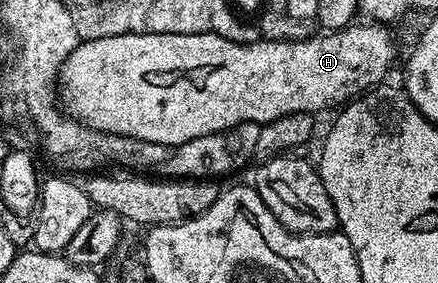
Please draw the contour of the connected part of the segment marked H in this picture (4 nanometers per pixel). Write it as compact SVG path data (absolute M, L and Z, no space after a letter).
M355 22L348 28L297 41L259 38L247 44L237 44L211 30L196 34L137 32L83 40L76 44L62 64L60 100L65 111L87 128L163 146L177 146L201 136L215 136L217 132L226 132L239 124L263 126L297 112L318 114L321 108L345 105L385 81L382 79L394 60L394 36L386 29L389 27L381 23L362 23L366 24Z

